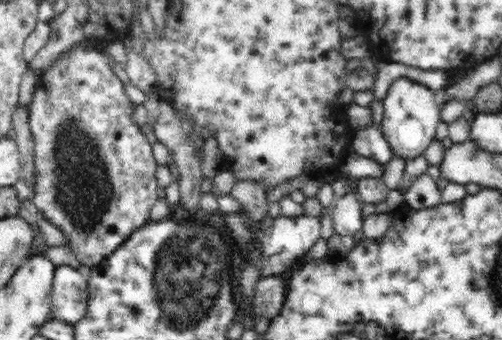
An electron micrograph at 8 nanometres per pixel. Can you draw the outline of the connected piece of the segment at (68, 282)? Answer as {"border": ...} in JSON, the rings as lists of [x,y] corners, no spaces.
{"border":[[[58,265],[54,269],[51,318],[76,324],[86,317],[88,300],[88,281],[84,275],[71,266]]]}

